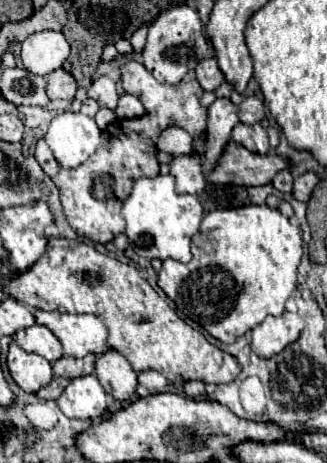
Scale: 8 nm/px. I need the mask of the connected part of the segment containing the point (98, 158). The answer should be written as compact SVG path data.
M128 61L120 71L124 91L136 95L142 101L146 113L136 119L116 119L112 125L108 125L102 133L102 145L92 161L82 163L76 169L62 169L52 157L48 143L43 138L36 143L36 161L60 189L60 201L64 205L64 215L68 223L82 237L88 237L96 243L108 243L116 235L124 233L122 205L132 191L132 183L142 177L158 175L160 165L154 157L154 139L158 139L160 131L164 131L166 127L182 127L192 137L206 131L206 109L200 105L200 97L204 91L196 81L194 71L188 71L188 75L176 85L158 83L146 71L146 67L136 61Z

